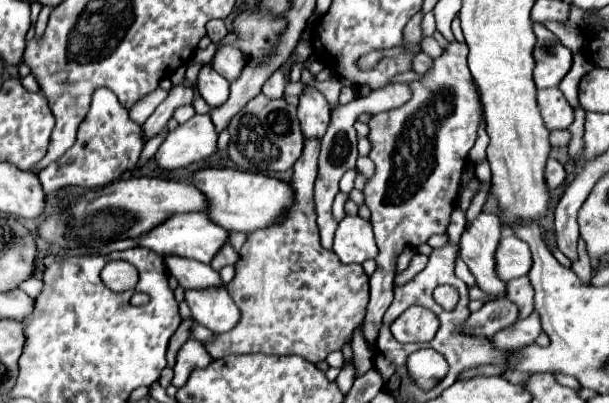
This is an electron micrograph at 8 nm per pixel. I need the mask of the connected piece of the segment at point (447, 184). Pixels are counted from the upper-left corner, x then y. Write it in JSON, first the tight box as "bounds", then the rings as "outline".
{"bounds":[361,41,483,347],"outline":[[[451,41],[445,51],[433,59],[433,65],[423,73],[421,81],[411,81],[411,99],[395,109],[373,115],[369,121],[369,159],[375,163],[375,173],[363,187],[365,205],[371,209],[371,223],[379,253],[377,269],[371,275],[371,299],[361,327],[369,347],[375,345],[383,315],[393,301],[395,261],[407,245],[423,245],[431,235],[445,233],[455,199],[461,185],[461,175],[467,165],[471,147],[477,141],[477,131],[483,123],[483,107],[473,77],[467,69],[469,47]]]}

